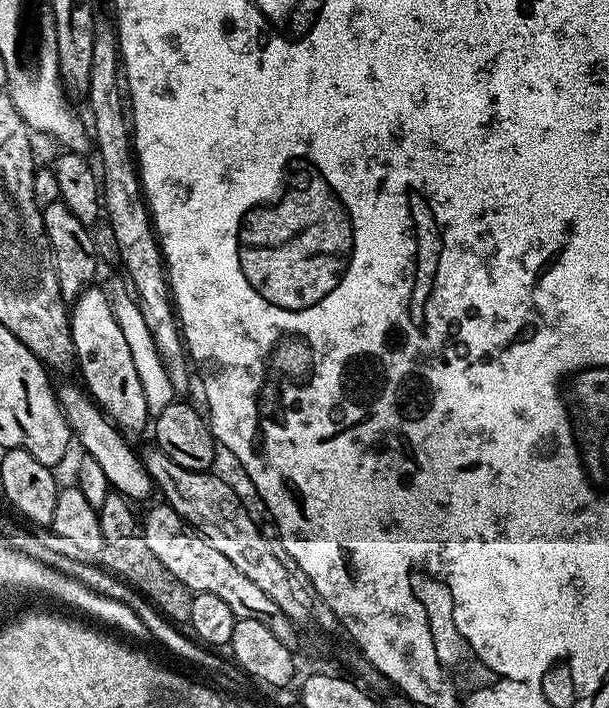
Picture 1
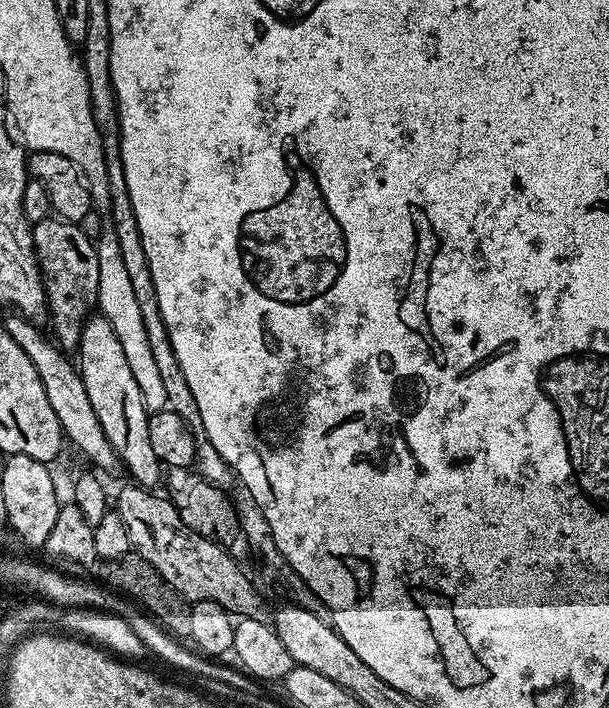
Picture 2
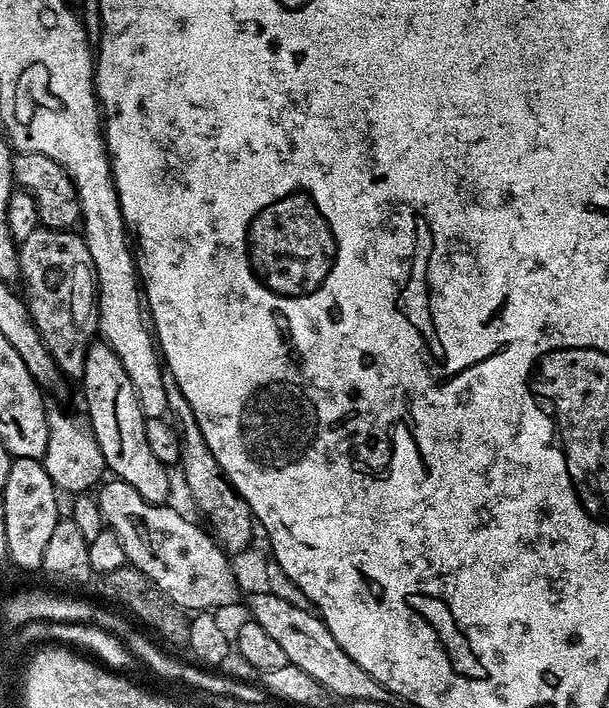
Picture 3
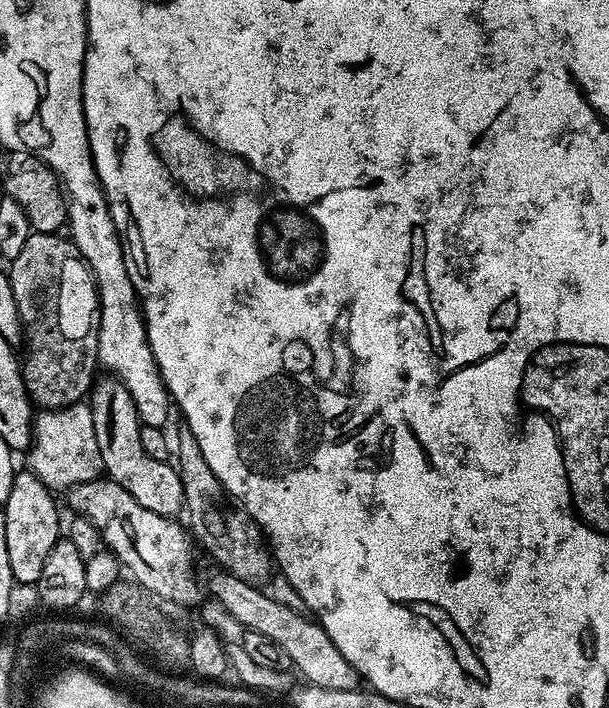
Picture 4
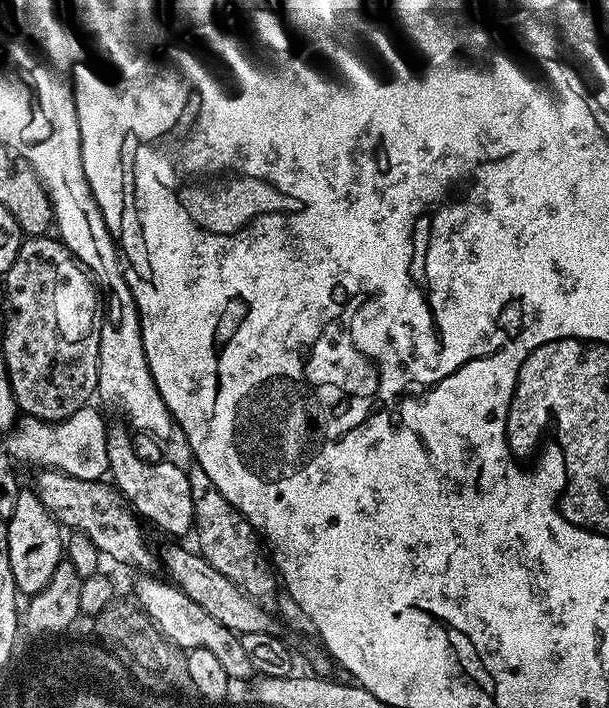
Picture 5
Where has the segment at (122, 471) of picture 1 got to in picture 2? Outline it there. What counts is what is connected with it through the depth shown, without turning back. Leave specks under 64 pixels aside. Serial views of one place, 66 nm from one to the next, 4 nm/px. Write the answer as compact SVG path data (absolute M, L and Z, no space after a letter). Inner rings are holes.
M15 314L5 316L8 317L3 317L2 323L10 338L14 338L18 346L22 346L22 354L26 354L30 362L34 362L34 370L38 370L38 378L42 378L42 390L46 390L46 398L50 401L50 410L54 410L54 418L58 418L67 441L92 463L97 464L94 466L101 473L119 469L120 459L116 456L114 446L110 446L110 438L106 438L106 430L102 430L102 422L98 422L98 414L94 414L94 405L90 402L90 394L86 394L86 382L82 382L79 367L73 361L71 364L68 361L71 359L46 334L44 337L43 332L38 329L40 327L33 321Z

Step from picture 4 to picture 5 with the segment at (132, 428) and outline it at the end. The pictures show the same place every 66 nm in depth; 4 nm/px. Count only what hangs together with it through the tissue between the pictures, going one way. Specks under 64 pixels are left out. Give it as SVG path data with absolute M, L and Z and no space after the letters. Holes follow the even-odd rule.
M127 427L107 429L106 451L109 455L108 471L110 480L118 489L125 501L134 509L137 517L149 520L156 528L169 532L169 537L184 538L193 531L196 515L194 514L194 502L190 498L190 482L188 473L182 467L171 468L168 462L151 464L142 462L138 454L134 454L132 438Z

